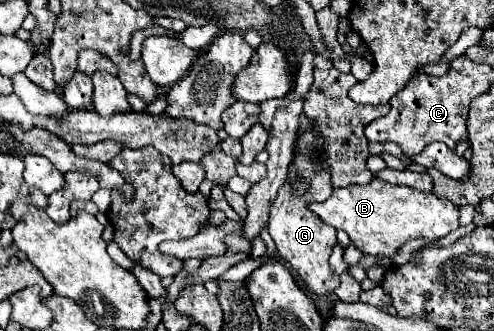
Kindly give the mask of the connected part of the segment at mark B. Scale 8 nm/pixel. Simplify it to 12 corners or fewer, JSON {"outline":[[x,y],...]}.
{"outline":[[378,178],[310,210],[394,256],[460,226],[450,200]]}

